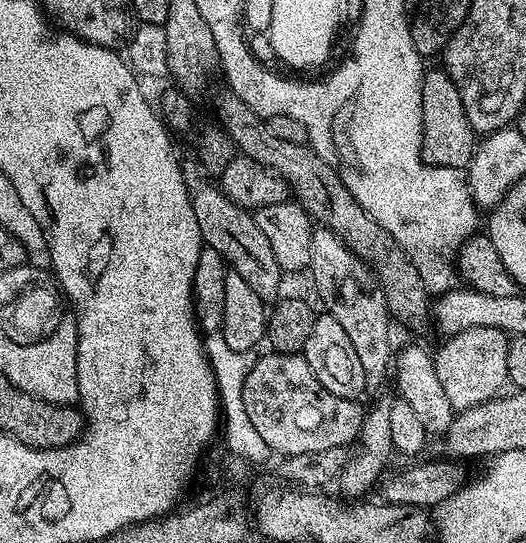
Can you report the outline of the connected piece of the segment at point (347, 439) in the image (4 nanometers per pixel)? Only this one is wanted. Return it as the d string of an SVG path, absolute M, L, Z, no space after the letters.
M268 353L254 361L253 367L247 372L247 380L243 384L243 408L247 408L247 416L251 419L251 425L255 427L255 432L259 432L259 436L263 436L263 444L267 444L270 451L277 453L278 450L281 456L288 456L291 454L306 454L307 452L327 452L327 448L350 447L353 443L356 443L357 439L361 437L361 425L365 419L365 410L363 406L360 406L362 403L351 398L340 398L331 392L327 392L327 388L323 388L323 384L319 384L315 372L311 372L307 360L301 354Z

